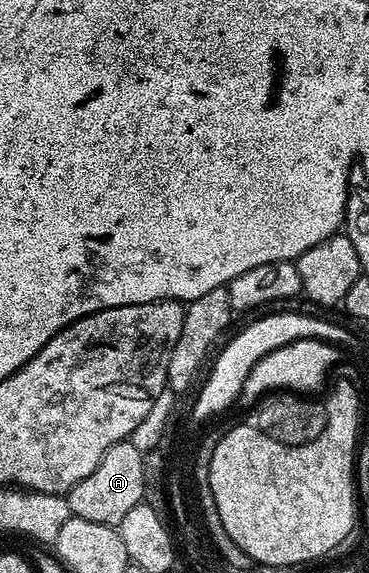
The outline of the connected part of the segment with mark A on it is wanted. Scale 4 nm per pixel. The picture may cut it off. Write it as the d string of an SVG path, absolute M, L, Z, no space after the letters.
M130 440L111 446L106 456L98 460L98 468L94 468L86 480L78 480L78 484L68 490L66 497L72 517L90 520L93 524L119 527L122 516L145 501L144 461L145 455L140 454Z

